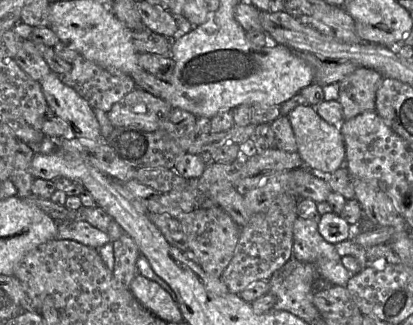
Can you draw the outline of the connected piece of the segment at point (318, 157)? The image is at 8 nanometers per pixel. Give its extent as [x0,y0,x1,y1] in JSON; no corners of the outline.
[287,105,346,175]

